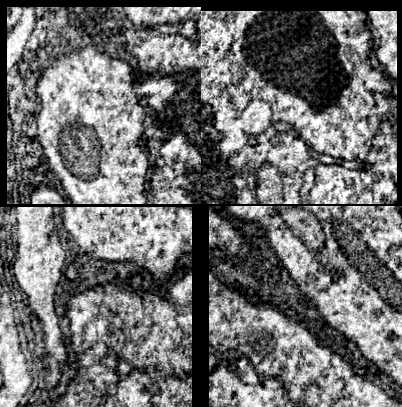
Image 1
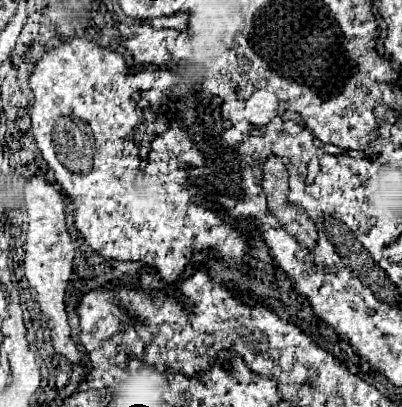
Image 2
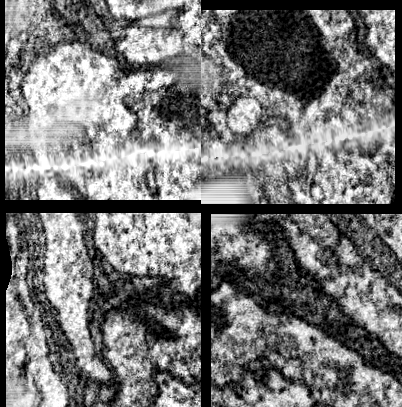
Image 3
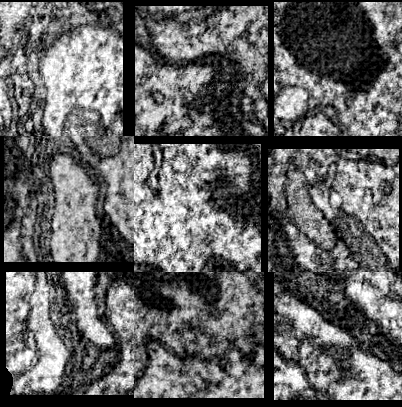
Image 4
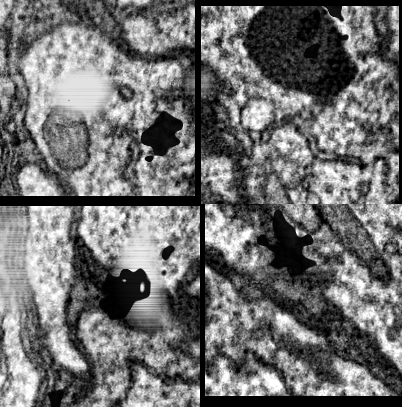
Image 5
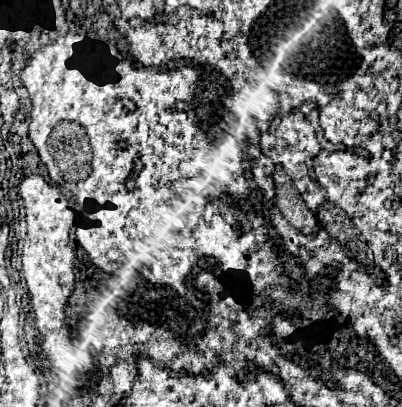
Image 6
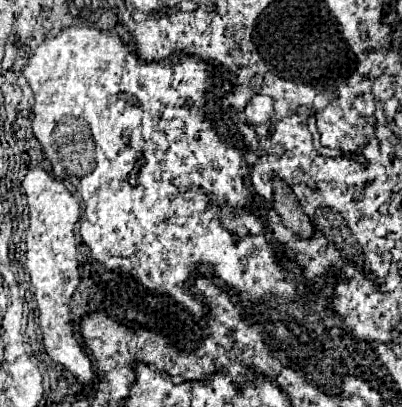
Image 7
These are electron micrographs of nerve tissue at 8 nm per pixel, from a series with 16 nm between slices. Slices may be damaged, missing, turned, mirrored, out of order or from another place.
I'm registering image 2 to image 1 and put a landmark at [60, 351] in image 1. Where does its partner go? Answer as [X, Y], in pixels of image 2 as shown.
[69, 348]

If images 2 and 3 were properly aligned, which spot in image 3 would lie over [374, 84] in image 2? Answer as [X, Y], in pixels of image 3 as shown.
[354, 83]

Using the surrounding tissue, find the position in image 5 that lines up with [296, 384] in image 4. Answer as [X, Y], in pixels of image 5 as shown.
[273, 387]

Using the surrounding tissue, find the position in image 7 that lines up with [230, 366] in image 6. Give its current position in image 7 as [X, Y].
[227, 371]

